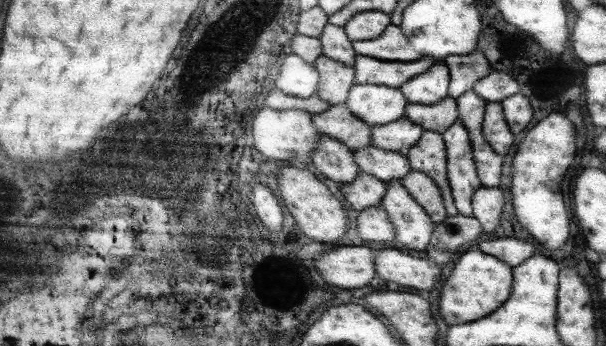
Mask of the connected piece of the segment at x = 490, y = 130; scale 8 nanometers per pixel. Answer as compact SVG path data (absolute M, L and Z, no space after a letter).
M486 103L481 129L490 148L500 156L504 156L512 146L512 144L504 144L504 142L512 142L511 130L508 130L508 127L501 104Z

